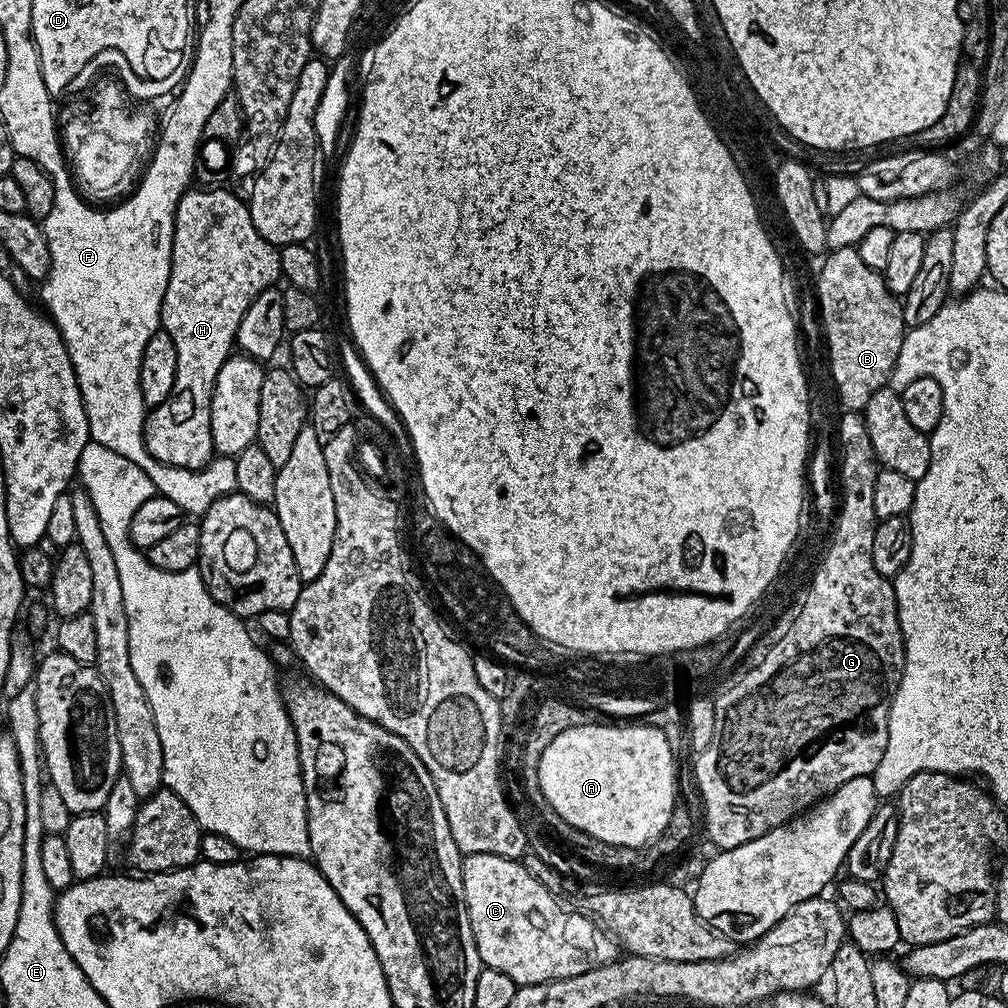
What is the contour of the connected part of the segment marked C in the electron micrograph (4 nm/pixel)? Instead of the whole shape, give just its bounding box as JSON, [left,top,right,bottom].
[463,854,617,986]

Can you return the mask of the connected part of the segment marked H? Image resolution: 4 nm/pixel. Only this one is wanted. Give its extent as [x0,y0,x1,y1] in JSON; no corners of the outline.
[144,186,281,469]

